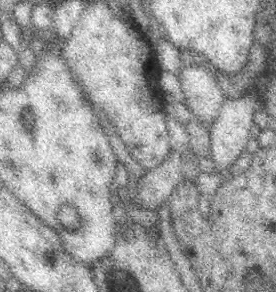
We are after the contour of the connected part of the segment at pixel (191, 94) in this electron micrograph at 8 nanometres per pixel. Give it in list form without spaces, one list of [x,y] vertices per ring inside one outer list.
[[[194,63],[183,65],[178,77],[187,108],[201,122],[213,122],[226,98],[215,76],[206,67]]]

